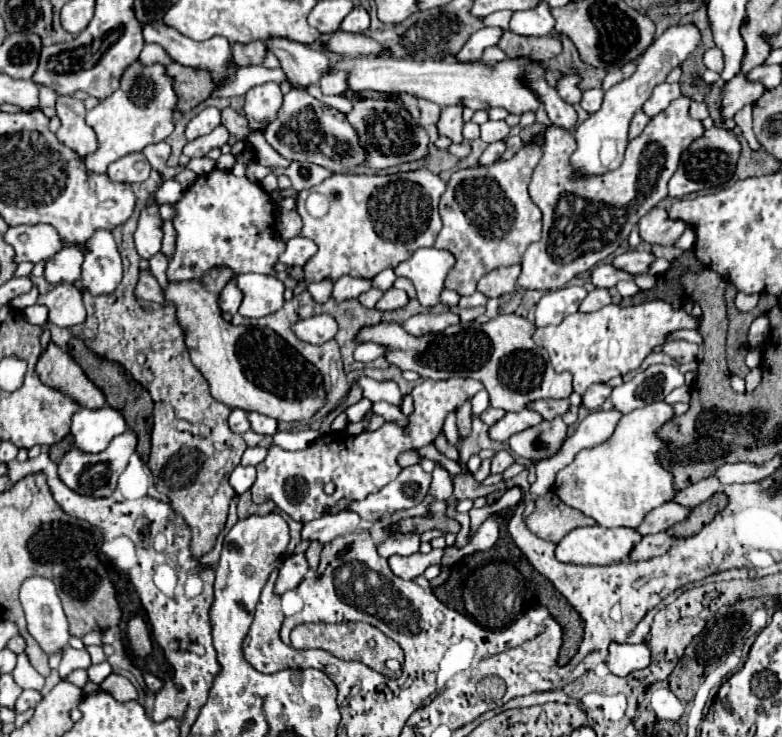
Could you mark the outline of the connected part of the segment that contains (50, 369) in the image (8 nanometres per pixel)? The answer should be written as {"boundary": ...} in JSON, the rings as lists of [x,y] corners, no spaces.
{"boundary":[[[49,342],[49,346],[41,352],[35,370],[43,384],[49,384],[51,388],[61,388],[61,392],[77,400],[79,406],[105,406],[103,392],[85,376],[81,366],[61,346]]]}

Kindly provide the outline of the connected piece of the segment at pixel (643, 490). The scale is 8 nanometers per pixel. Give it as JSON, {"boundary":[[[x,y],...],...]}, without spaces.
{"boundary":[[[653,402],[621,416],[609,440],[581,450],[571,464],[557,472],[557,496],[605,528],[637,528],[653,508],[671,502],[677,494],[673,474],[663,470],[659,460],[659,452],[667,446],[659,438],[659,428],[673,418],[673,406],[667,402]]]}

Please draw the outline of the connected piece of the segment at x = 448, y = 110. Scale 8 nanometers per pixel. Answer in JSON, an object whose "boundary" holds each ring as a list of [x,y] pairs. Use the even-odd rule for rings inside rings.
{"boundary":[[[445,106],[441,108],[437,120],[439,134],[451,138],[451,142],[463,142],[463,108],[461,106]]]}

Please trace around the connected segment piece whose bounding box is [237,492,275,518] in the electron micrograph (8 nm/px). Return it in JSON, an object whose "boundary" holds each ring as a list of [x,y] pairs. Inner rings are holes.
{"boundary":[[[245,492],[245,494],[239,494],[239,496],[237,496],[237,510],[239,510],[239,518],[247,518],[247,516],[251,516],[251,514],[265,516],[265,514],[269,514],[271,510],[275,510],[275,504],[273,504],[273,500],[267,500],[267,502],[263,502],[263,504],[253,504],[251,492]]]}

